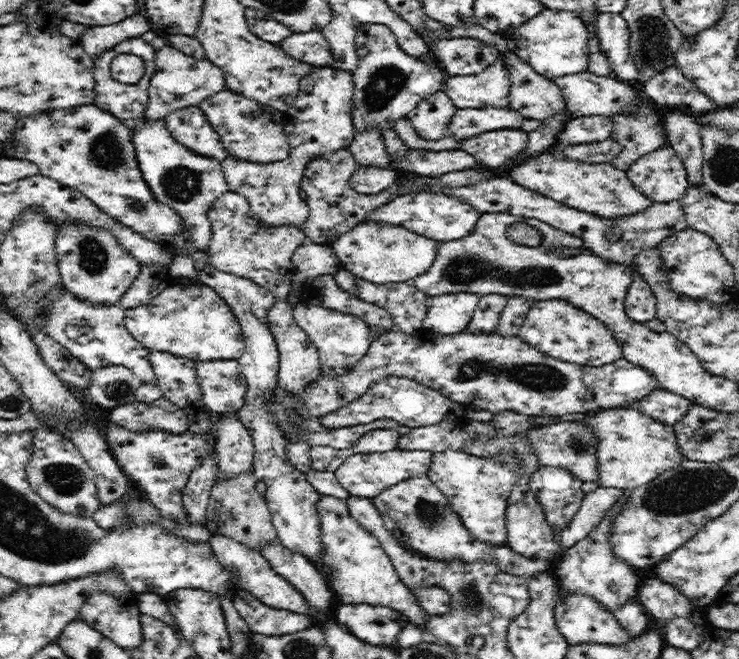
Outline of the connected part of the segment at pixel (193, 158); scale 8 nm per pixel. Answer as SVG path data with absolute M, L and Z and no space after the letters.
M163 120L141 124L141 128L132 134L131 141L146 186L159 203L176 212L186 242L190 242L194 250L204 252L211 237L211 224L207 212L214 201L229 189L221 163L182 146L170 136Z

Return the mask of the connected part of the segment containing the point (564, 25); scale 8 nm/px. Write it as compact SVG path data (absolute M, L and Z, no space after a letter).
M545 8L523 24L510 38L510 43L522 61L547 79L562 79L586 71L586 27L578 15L568 10Z

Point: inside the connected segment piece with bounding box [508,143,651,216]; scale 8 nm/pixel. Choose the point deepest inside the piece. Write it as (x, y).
(601, 188)

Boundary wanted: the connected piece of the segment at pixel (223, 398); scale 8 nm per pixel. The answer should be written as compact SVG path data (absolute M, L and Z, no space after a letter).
M197 361L194 366L195 383L199 385L202 404L209 411L237 413L248 391L239 361Z

